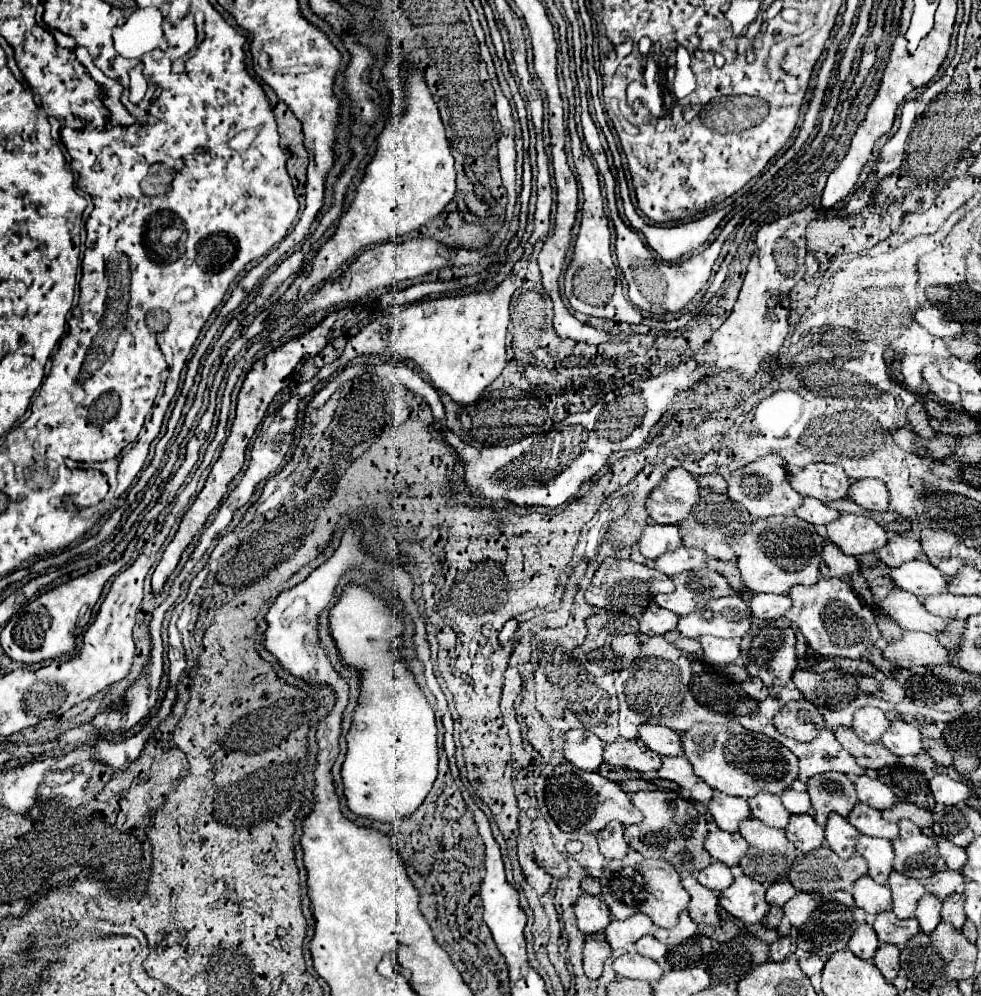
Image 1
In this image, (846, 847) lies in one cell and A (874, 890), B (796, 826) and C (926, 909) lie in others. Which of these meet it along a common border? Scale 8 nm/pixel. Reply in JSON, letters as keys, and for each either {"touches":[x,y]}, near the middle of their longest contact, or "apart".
{"A":"apart","B":{"touches":[824,835]},"C":"apart"}

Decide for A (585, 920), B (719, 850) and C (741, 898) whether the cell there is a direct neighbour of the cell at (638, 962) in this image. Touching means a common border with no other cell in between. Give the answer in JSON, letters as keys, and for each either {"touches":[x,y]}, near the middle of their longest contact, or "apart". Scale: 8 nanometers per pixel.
{"A":"apart","B":"apart","C":"apart"}

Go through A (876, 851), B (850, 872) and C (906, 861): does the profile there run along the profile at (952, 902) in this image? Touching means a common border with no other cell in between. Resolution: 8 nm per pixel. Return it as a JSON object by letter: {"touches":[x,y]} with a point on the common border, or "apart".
{"A":"apart","B":"apart","C":"apart"}

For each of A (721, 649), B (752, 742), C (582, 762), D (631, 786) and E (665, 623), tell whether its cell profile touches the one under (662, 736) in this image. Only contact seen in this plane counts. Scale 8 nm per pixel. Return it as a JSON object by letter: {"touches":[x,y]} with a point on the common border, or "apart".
{"A":"apart","B":{"touches":[682,745]},"C":"apart","D":"apart","E":"apart"}

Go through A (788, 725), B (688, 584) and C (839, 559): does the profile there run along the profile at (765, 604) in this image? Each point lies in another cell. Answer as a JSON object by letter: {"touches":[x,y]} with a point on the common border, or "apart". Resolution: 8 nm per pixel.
{"A":"apart","B":"apart","C":"apart"}

